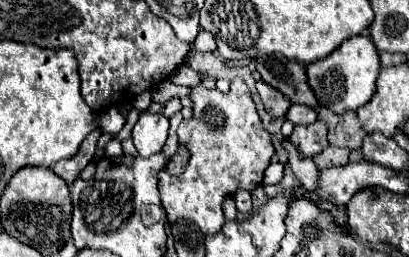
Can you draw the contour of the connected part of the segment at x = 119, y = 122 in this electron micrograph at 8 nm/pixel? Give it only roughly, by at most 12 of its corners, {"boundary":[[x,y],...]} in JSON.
{"boundary":[[111,107],[99,117],[103,132],[116,134],[126,122]]}

